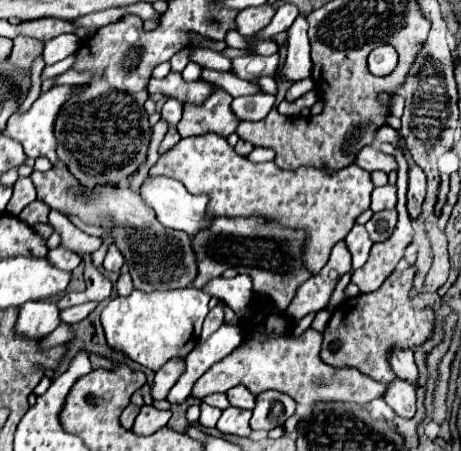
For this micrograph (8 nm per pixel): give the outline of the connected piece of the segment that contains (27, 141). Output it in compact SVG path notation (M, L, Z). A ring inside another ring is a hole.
M55 85L51 87L47 93L41 93L41 97L33 103L33 107L27 111L27 113L15 113L11 117L11 121L7 123L3 135L9 135L9 137L15 137L25 149L27 149L27 157L31 159L37 159L37 157L47 157L51 161L53 167L59 165L59 159L57 159L57 141L55 141L55 135L53 135L53 127L55 127L55 119L61 111L61 107L73 97L73 93L77 91L77 85Z

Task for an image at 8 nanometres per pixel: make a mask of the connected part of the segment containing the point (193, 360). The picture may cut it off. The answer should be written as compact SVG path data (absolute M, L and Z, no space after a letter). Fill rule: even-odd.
M221 325L209 339L195 345L195 349L185 359L185 371L179 381L171 387L167 401L169 403L183 403L189 395L197 379L211 369L211 365L225 359L233 353L245 339L243 325Z

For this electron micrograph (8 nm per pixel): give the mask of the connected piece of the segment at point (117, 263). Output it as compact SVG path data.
M109 245L109 251L107 251L107 257L105 257L103 267L107 271L119 271L123 267L123 263L125 263L125 259L123 259L121 251L115 245Z

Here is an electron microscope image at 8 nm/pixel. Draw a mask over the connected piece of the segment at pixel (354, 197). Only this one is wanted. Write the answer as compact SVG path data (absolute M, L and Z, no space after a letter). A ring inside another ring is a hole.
M215 133L181 139L171 151L167 151L149 170L149 176L173 177L185 185L189 193L207 193L211 197L211 213L217 217L247 217L263 215L277 219L287 227L299 227L309 233L305 243L303 263L313 273L319 271L333 249L355 225L355 219L369 209L369 197L373 191L371 177L357 165L349 165L339 173L323 173L321 169L297 169L283 171L273 163L251 163L241 157L233 147Z

